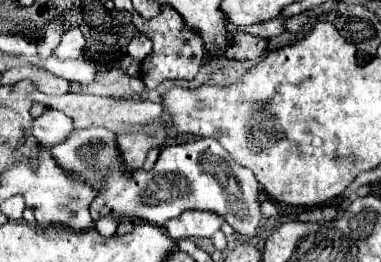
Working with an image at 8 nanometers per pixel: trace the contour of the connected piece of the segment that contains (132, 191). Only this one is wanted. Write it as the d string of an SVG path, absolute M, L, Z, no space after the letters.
M106 127L78 129L70 141L54 145L50 153L68 177L80 179L96 189L96 197L90 203L94 223L112 215L118 219L132 217L162 225L164 221L178 217L182 211L198 209L220 215L238 235L254 235L260 225L260 183L250 169L234 163L226 149L214 139L196 139L162 147L152 171L126 169L118 153L116 133Z

